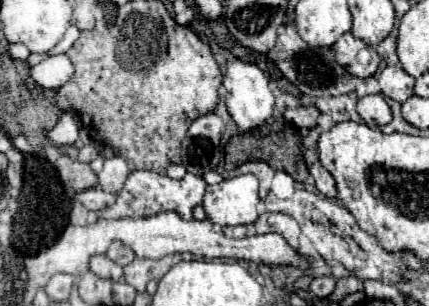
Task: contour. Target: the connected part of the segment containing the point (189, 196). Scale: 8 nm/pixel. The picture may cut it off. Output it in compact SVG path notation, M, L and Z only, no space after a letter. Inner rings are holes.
M136 170L128 176L122 192L118 194L118 200L114 206L100 210L100 212L88 212L88 222L92 224L96 218L140 218L140 216L154 216L158 212L166 212L166 210L174 210L178 212L184 220L192 220L192 208L196 204L202 202L206 190L206 182L202 180L202 176L196 174L186 174L180 180L156 174L156 172L146 172L146 170Z

